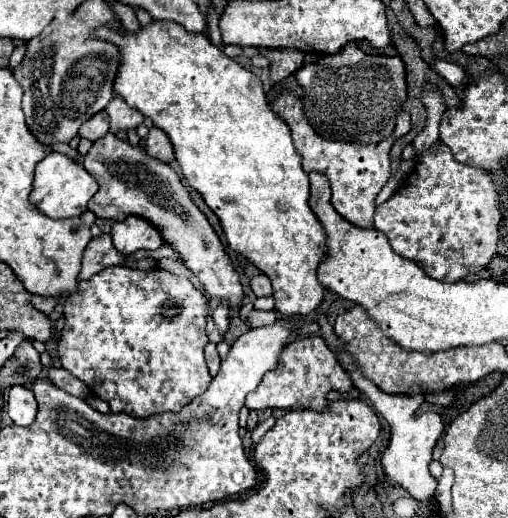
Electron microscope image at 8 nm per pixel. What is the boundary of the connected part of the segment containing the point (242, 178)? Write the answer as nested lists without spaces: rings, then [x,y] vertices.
[[[151,21],[147,27],[141,27],[137,33],[131,33],[127,29],[111,29],[111,27],[99,27],[95,31],[97,39],[105,39],[105,41],[113,41],[113,45],[119,49],[119,69],[117,69],[117,79],[113,81],[113,93],[123,97],[125,103],[137,111],[141,111],[147,119],[153,121],[155,127],[161,127],[161,131],[167,133],[167,137],[171,137],[173,149],[175,149],[175,159],[181,167],[183,179],[197,189],[205,203],[213,209],[213,213],[219,217],[223,231],[227,235],[227,243],[233,251],[241,253],[243,257],[247,257],[261,273],[265,273],[271,283],[273,283],[273,297],[275,297],[275,309],[283,315],[283,317],[291,317],[291,315],[307,315],[311,311],[315,311],[323,299],[323,285],[317,281],[317,265],[323,259],[323,245],[325,245],[325,231],[319,225],[317,217],[313,215],[313,211],[309,209],[309,181],[305,171],[301,169],[301,157],[293,147],[291,141],[291,131],[289,127],[283,123],[283,119],[279,119],[267,105],[265,99],[265,91],[261,85],[261,79],[257,75],[253,75],[251,71],[243,69],[237,61],[233,61],[231,57],[227,57],[221,49],[217,49],[209,37],[205,33],[189,33],[185,31],[179,23],[173,21]]]

